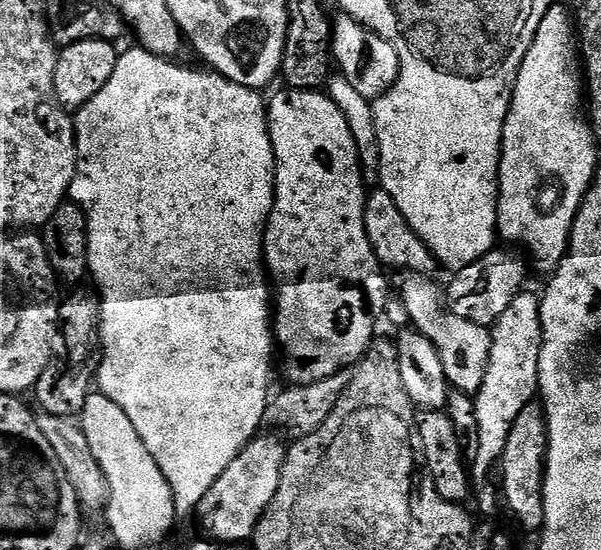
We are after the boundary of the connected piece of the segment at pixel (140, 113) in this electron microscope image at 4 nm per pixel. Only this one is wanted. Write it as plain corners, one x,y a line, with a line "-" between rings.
134,45
131,51
123,50
116,61
116,69
112,69
112,77
108,77
108,85
104,85
92,101
77,108
78,172
69,194
86,215
88,271
98,282
102,304
97,390
128,413
128,421
132,421
136,433
140,433
140,441
148,445
148,453
152,453
156,465
160,465
160,473
164,473
172,489
174,505
179,512
197,509
208,489
216,485
220,473
224,473
250,440
259,434
266,418
266,404
272,398
270,362
274,355
276,359
276,339
272,334
272,287
264,266
266,223
274,204
274,150
266,124
268,103
253,87
233,83
209,69
201,70
181,67
178,61
162,59
140,45

